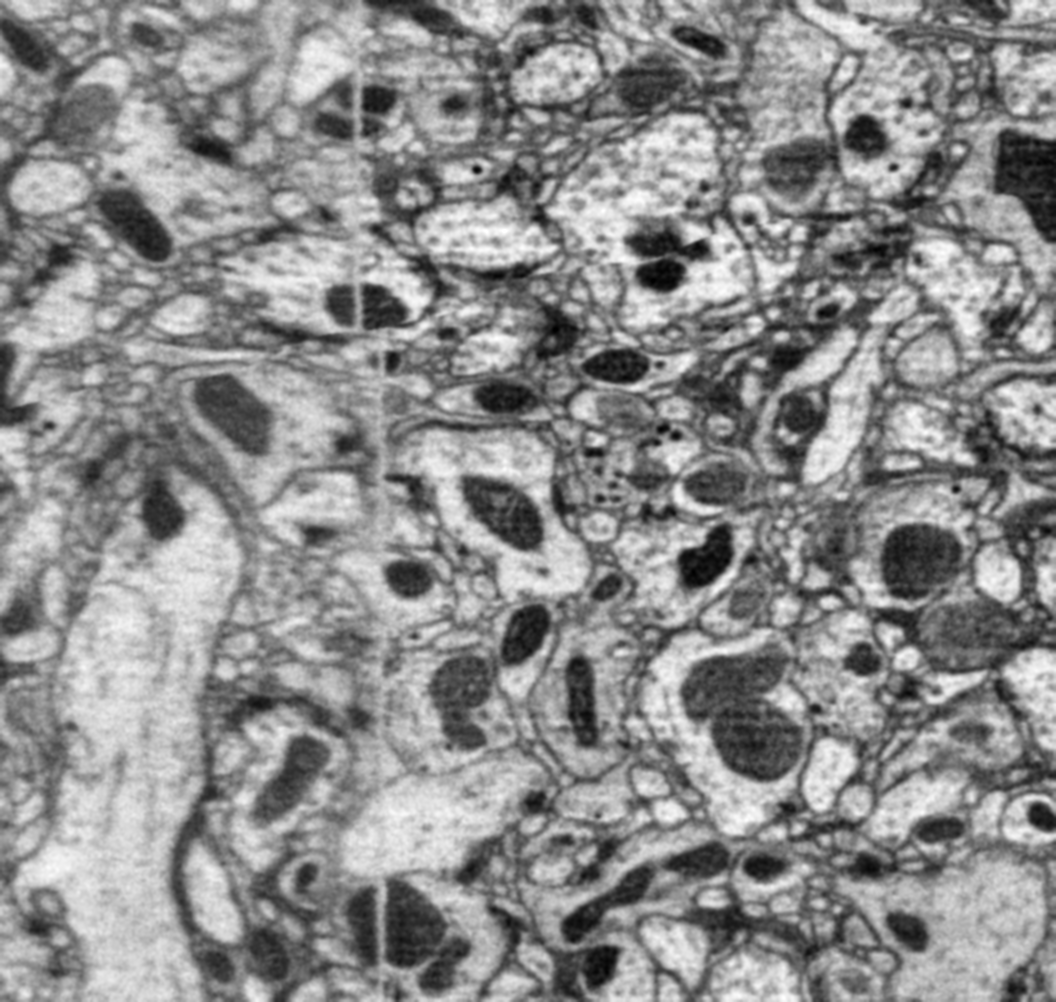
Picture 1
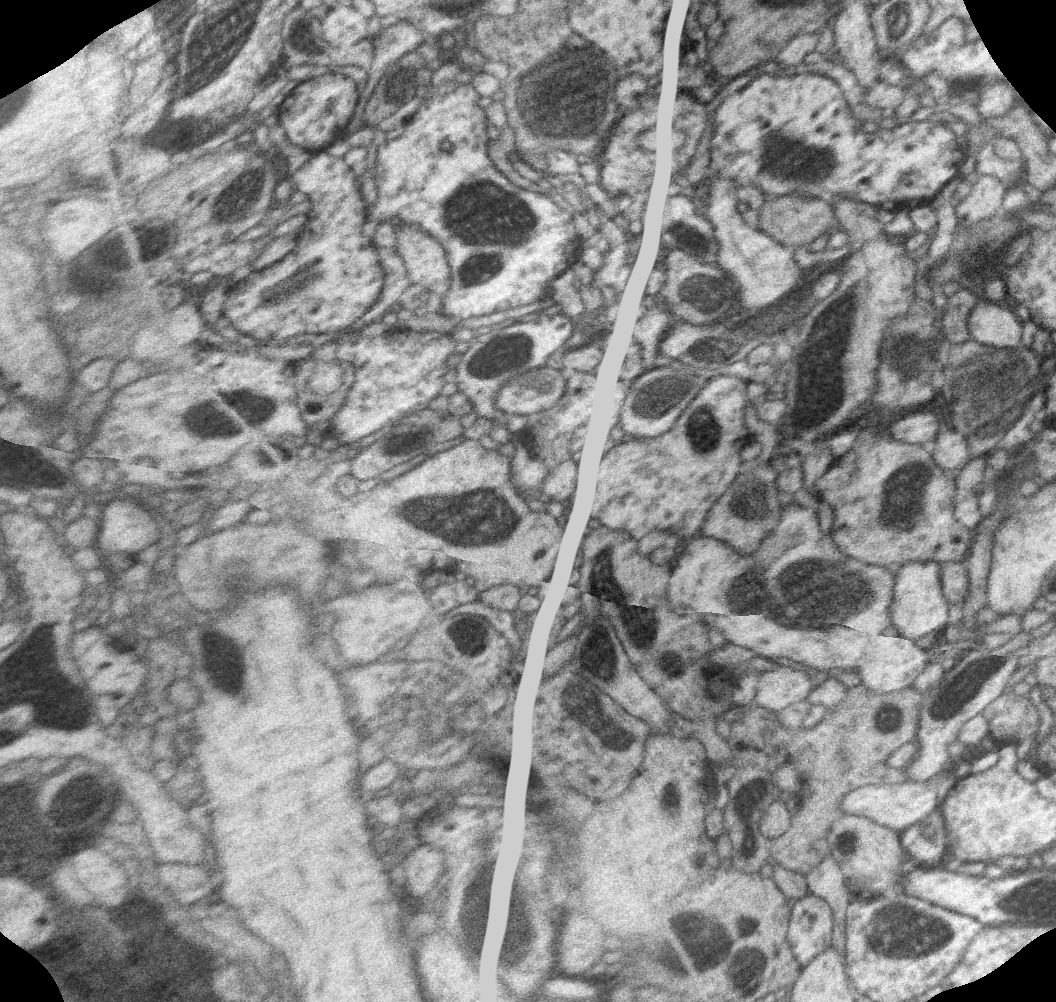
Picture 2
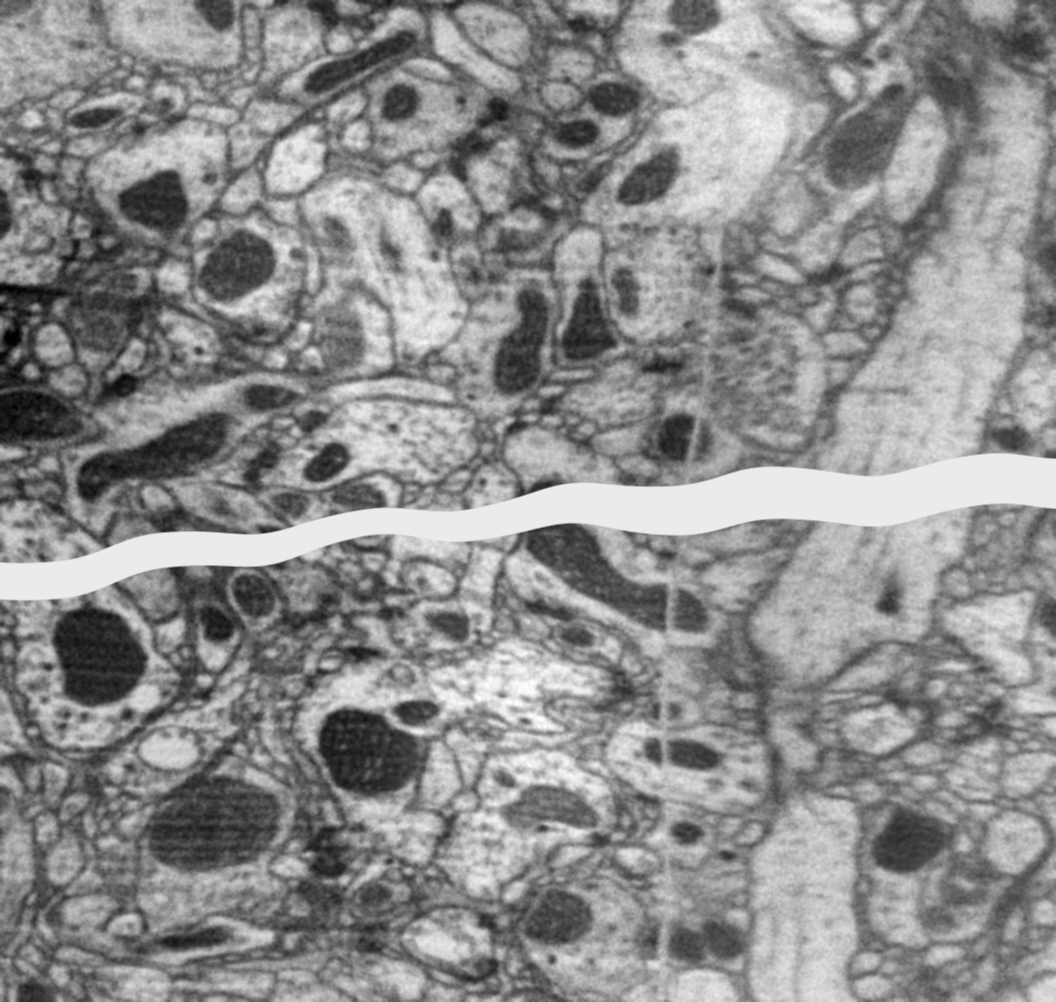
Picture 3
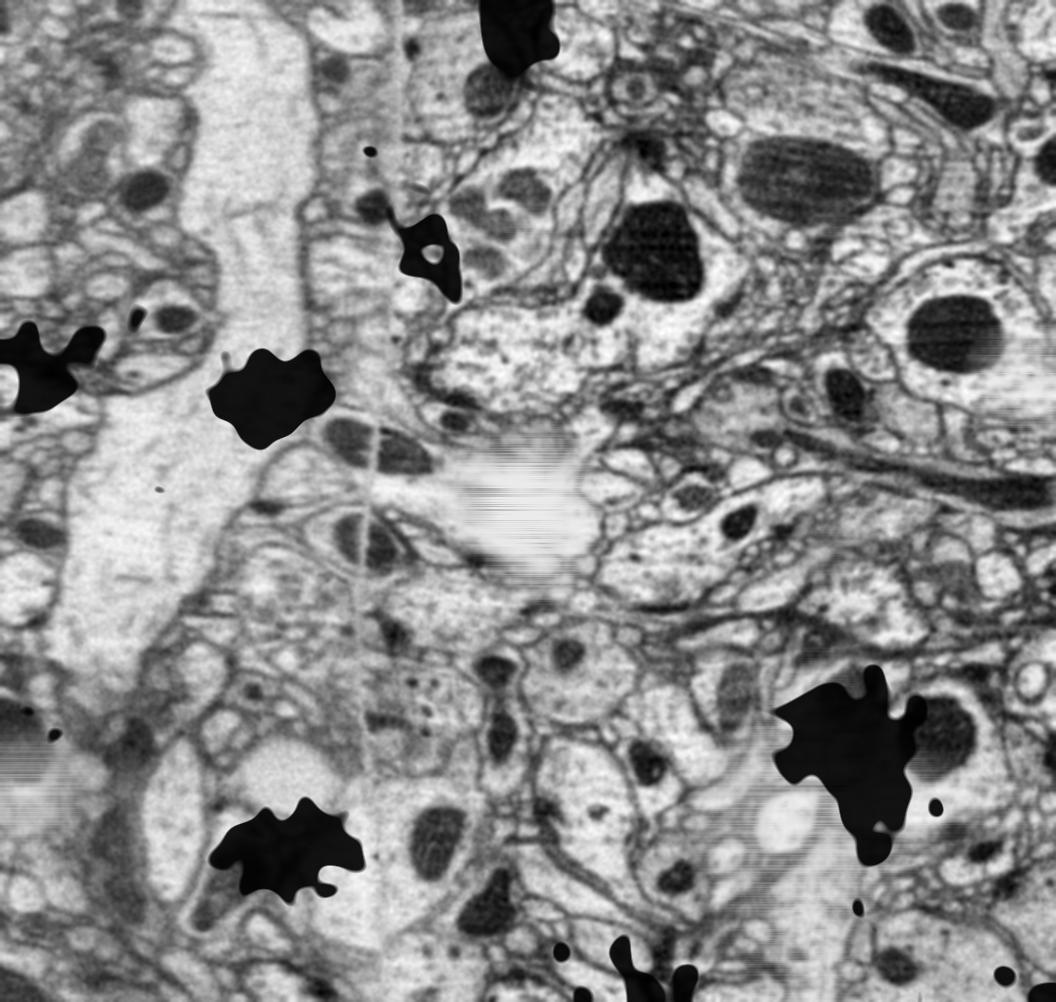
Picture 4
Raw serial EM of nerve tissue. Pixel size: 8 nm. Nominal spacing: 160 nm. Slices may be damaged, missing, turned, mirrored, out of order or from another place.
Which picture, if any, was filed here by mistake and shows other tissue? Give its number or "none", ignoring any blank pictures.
none

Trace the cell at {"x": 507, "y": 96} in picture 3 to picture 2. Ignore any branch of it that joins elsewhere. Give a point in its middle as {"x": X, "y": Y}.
{"x": 900, "y": 806}

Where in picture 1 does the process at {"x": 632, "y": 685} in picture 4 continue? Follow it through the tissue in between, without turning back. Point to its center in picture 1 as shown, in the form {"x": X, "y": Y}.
{"x": 580, "y": 705}

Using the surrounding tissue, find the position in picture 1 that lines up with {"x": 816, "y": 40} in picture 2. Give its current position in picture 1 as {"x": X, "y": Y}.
{"x": 1036, "y": 248}

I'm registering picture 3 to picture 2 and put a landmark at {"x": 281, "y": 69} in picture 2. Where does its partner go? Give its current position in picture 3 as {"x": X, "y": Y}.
{"x": 461, "y": 999}

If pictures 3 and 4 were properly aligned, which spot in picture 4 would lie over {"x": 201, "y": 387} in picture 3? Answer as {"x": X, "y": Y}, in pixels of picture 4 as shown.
{"x": 855, "y": 559}

